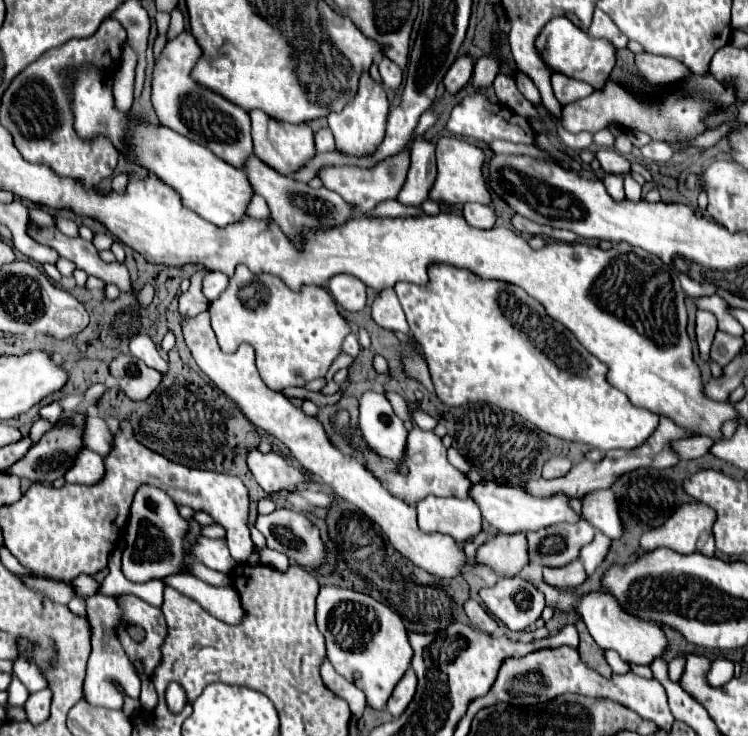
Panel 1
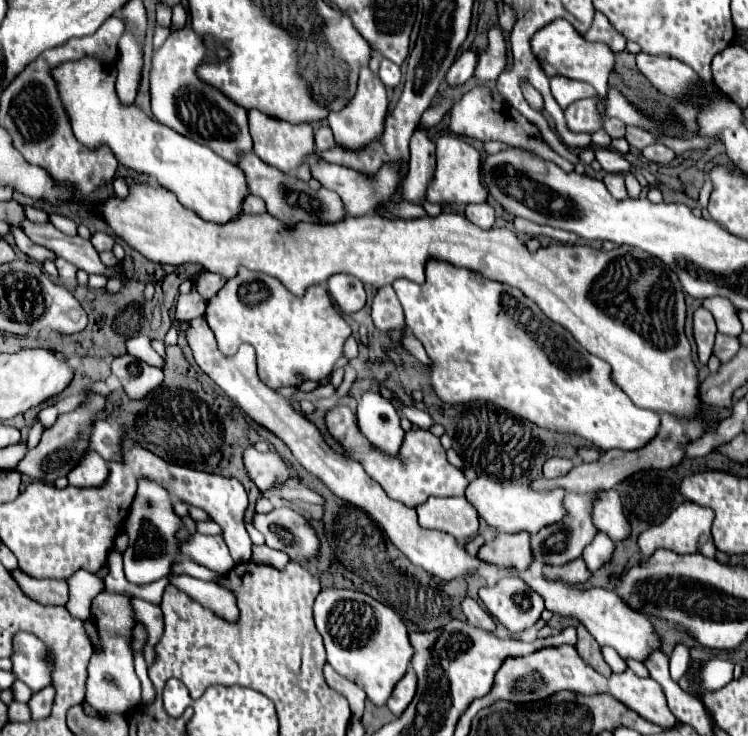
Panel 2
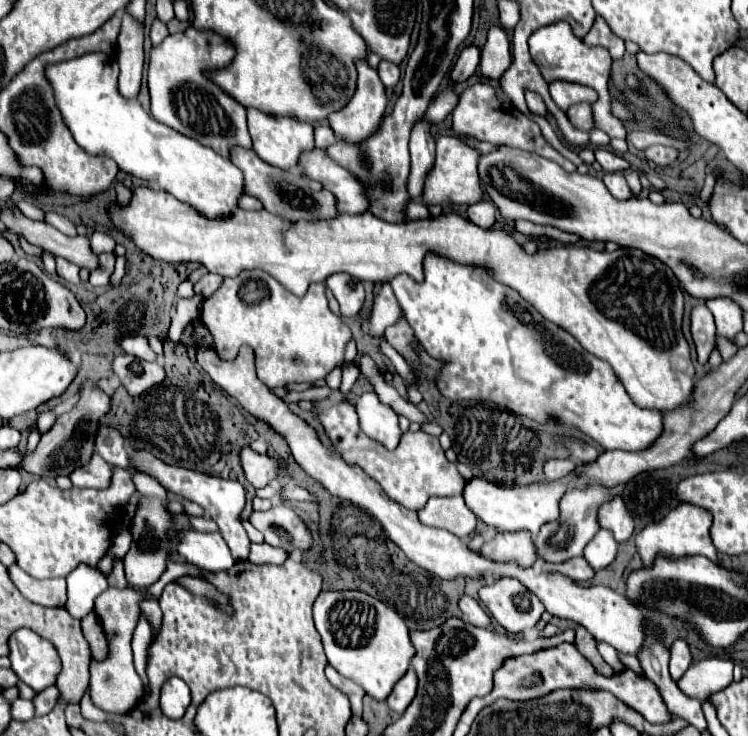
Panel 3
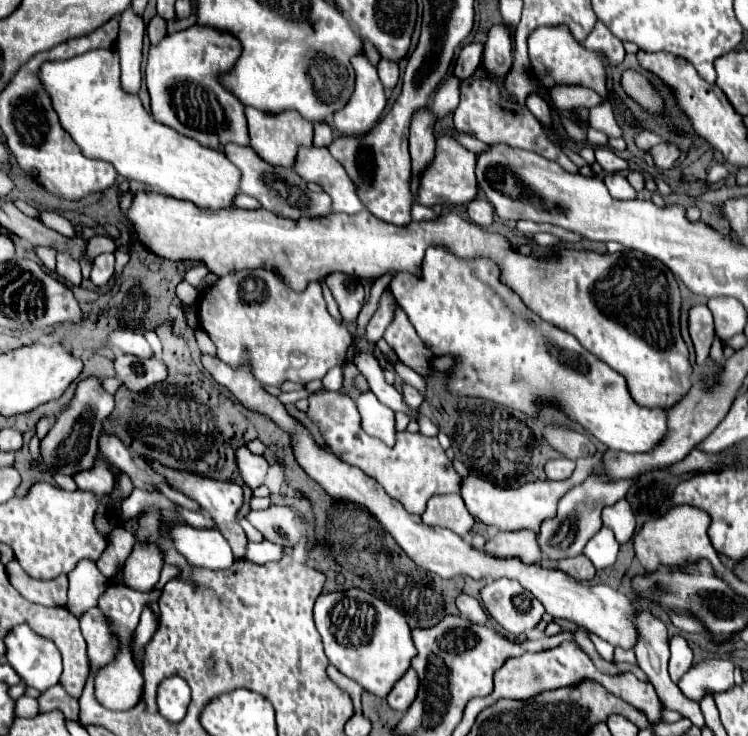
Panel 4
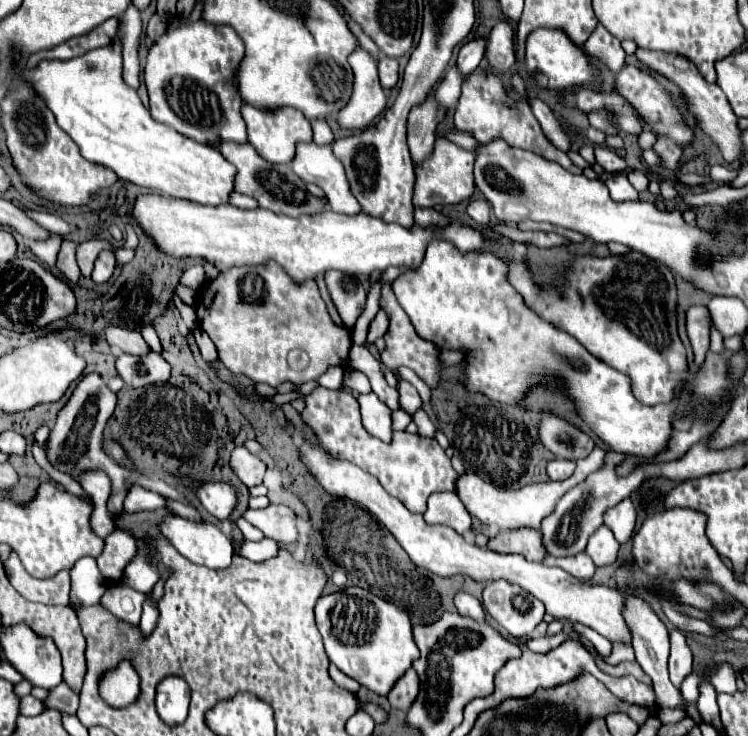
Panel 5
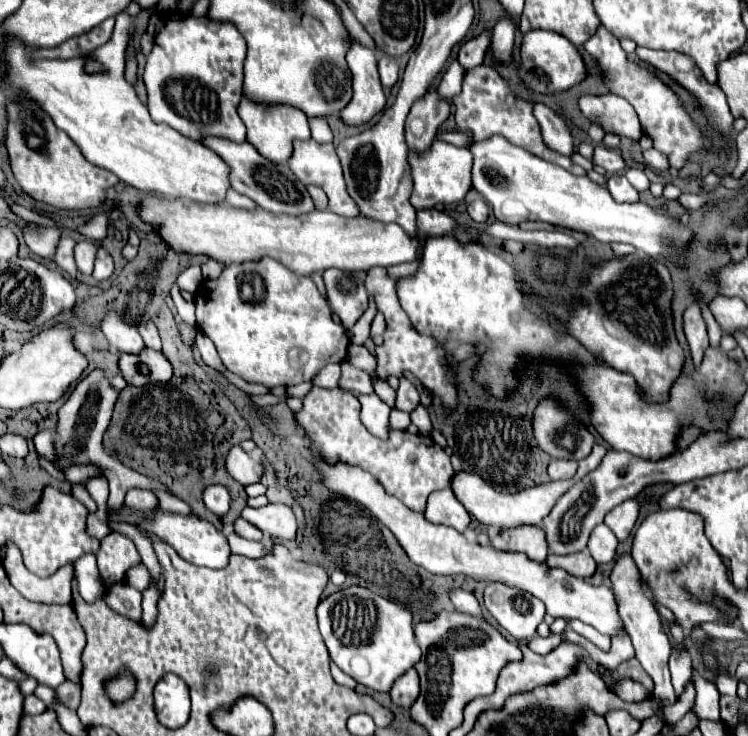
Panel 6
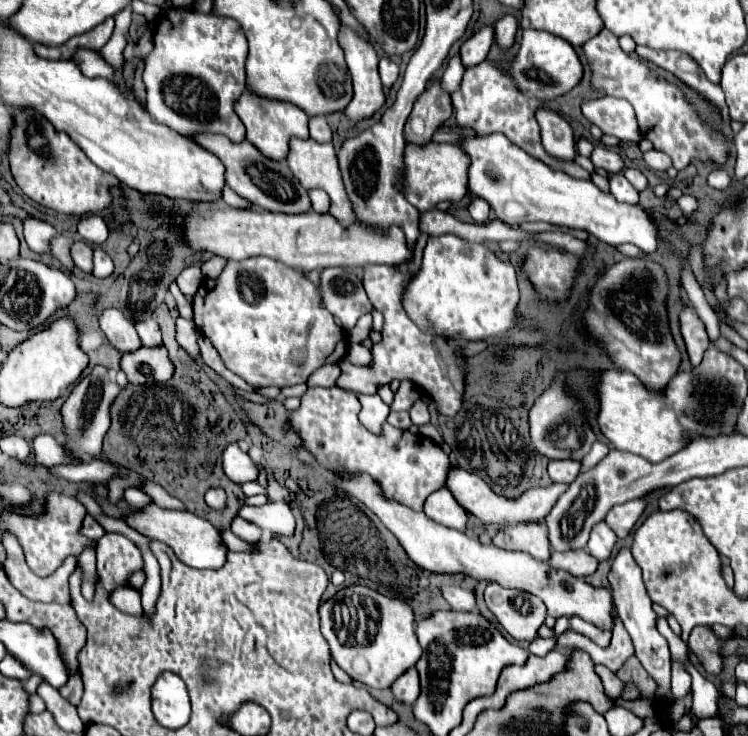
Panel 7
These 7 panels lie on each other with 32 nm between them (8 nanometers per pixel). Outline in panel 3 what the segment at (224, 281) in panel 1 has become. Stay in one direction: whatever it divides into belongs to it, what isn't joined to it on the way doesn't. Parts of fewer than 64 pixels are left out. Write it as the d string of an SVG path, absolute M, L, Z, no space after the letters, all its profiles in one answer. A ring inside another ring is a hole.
M204 274L196 284L194 284L194 292L198 292L202 298L208 298L208 296L212 296L218 288L220 288L220 284L222 284L222 276L216 276L216 274Z

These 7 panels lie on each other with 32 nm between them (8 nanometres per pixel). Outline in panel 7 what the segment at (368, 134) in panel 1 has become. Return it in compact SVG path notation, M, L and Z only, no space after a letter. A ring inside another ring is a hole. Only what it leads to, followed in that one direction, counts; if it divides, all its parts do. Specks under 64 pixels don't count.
M342 26L340 44L346 52L346 64L354 84L354 98L346 106L344 116L350 122L360 122L380 110L386 100L378 76L378 56L372 44L358 38L346 26Z

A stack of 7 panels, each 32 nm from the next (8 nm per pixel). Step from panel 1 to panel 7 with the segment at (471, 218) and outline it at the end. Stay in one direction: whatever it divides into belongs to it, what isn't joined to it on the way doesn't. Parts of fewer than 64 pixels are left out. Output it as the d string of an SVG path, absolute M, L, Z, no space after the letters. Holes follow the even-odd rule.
M480 198L472 200L470 206L468 206L468 212L470 212L470 216L474 218L474 222L478 222L478 224L488 222L490 208L488 208L488 202L486 202L486 200L480 200Z

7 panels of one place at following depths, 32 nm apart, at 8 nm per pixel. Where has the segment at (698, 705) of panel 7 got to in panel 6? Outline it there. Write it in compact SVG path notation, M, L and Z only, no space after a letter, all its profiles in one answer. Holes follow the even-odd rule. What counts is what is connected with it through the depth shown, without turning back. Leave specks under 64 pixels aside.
M694 672L696 680L696 702L694 702L694 712L702 720L720 720L720 706L718 698L720 692L712 682L702 678L698 672Z

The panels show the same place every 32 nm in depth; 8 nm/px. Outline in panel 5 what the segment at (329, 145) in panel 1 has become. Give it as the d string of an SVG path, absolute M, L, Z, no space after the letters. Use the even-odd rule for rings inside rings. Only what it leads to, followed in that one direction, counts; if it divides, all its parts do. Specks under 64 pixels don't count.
M316 120L316 122L312 122L312 130L314 130L314 142L316 142L318 146L332 144L334 136L332 136L332 130L330 130L330 126L326 124L326 120Z

